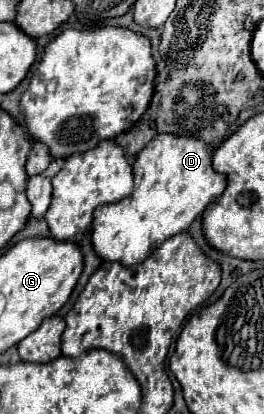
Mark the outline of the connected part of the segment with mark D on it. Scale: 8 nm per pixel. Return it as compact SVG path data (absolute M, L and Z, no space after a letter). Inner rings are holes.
M160 133L134 161L132 193L94 211L92 243L96 253L104 261L120 261L126 267L142 263L166 239L186 231L226 185L226 175L212 169L212 149L208 143L188 135Z

